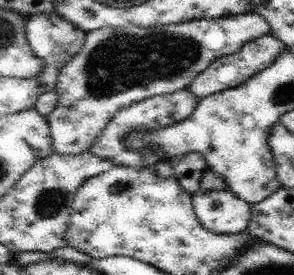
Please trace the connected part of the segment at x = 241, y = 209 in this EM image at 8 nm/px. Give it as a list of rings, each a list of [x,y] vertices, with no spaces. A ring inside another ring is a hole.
[[[200,189],[194,197],[196,214],[204,226],[215,233],[238,234],[246,231],[251,224],[252,204],[231,190],[209,193]]]

